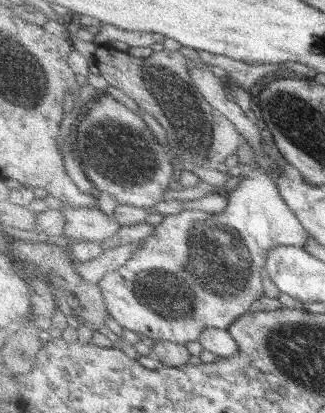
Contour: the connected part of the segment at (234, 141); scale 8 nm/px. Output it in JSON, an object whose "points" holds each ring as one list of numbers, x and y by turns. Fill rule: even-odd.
{"points":[[215,109,214,118,214,141,205,161,206,167,216,169,219,164,224,164,230,156,238,154,242,146,242,134,228,118,228,115,225,115,220,109]]}

